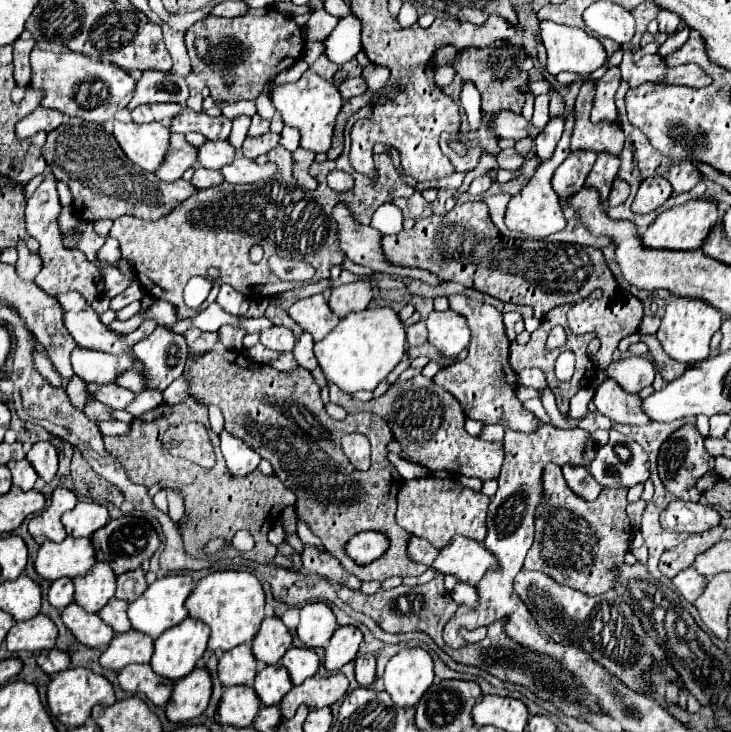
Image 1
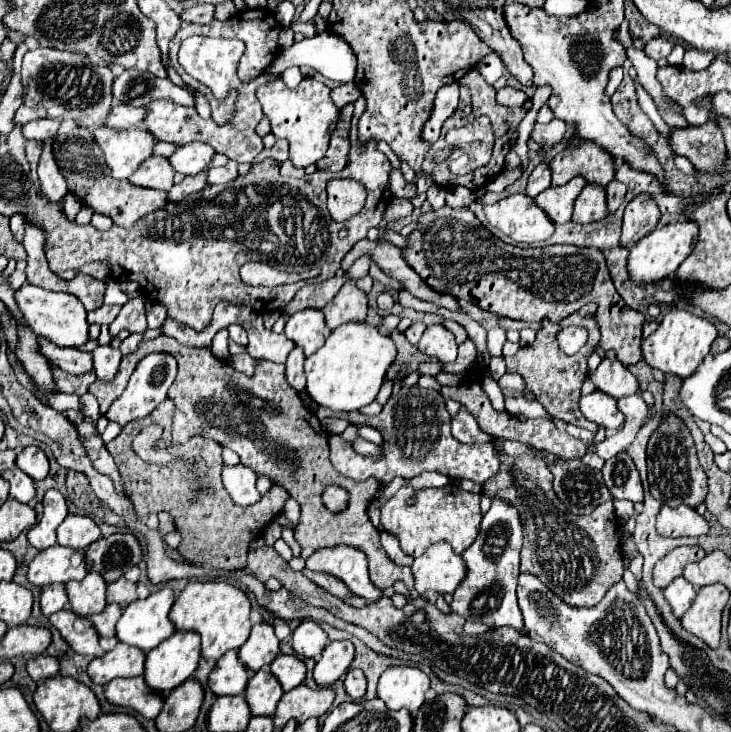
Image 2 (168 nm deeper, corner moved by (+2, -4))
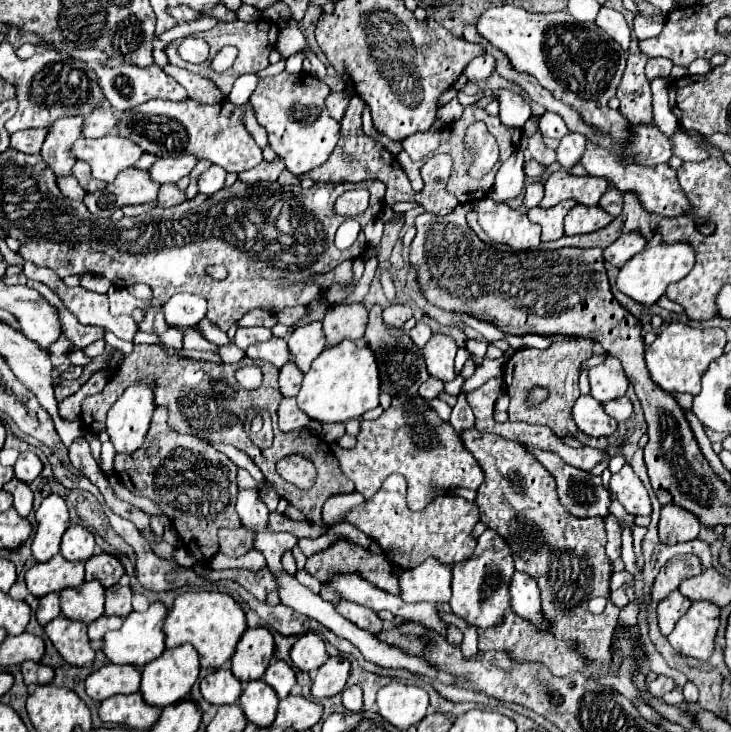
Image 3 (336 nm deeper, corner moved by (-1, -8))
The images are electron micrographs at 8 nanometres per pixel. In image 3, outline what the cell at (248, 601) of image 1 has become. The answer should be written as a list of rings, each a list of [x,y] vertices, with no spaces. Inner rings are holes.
[[[200,591],[200,593],[182,593],[176,597],[164,631],[166,647],[178,647],[184,643],[194,645],[200,655],[200,665],[206,669],[218,669],[236,653],[236,643],[246,631],[246,615],[242,607],[228,595],[220,591]]]

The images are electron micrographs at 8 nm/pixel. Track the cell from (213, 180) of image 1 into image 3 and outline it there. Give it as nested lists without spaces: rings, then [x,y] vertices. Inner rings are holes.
[[[162,185],[160,189],[160,195],[156,199],[158,207],[174,207],[174,205],[180,205],[182,201],[186,201],[186,191],[182,191],[178,185]]]

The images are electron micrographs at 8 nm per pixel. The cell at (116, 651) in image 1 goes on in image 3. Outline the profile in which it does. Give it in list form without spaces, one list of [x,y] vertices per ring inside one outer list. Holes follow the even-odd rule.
[[[108,663],[86,679],[86,693],[98,703],[116,693],[136,693],[138,687],[140,669],[134,665]]]

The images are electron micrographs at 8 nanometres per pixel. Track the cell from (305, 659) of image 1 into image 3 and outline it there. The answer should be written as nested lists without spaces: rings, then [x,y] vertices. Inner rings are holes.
[[[278,659],[266,669],[264,681],[278,693],[280,699],[284,699],[292,691],[292,687],[296,685],[296,673],[286,661]]]

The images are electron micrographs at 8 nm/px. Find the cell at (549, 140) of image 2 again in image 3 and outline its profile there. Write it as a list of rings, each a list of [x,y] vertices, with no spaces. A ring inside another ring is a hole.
[[[568,133],[562,137],[560,145],[556,147],[558,163],[564,169],[570,169],[572,165],[576,165],[580,161],[582,151],[584,151],[584,137],[580,133]]]

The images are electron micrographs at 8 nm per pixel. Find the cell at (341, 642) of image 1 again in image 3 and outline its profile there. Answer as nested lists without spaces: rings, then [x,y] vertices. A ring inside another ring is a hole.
[[[330,657],[316,673],[312,683],[312,695],[314,699],[324,699],[340,693],[346,685],[350,673],[350,661],[346,657]]]

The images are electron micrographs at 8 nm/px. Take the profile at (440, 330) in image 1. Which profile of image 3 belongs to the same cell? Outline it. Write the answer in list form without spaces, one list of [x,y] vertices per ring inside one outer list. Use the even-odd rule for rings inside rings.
[[[442,333],[432,335],[430,341],[422,349],[428,373],[442,381],[454,379],[456,377],[456,373],[454,373],[456,351],[458,351],[458,345],[450,335],[442,335]]]

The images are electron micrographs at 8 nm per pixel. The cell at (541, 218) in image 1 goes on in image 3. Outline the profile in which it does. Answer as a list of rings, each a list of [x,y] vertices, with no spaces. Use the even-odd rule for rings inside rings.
[[[490,197],[476,203],[476,213],[478,223],[492,241],[506,243],[516,251],[538,249],[540,225],[532,223],[524,213],[508,207],[506,203],[496,203]]]

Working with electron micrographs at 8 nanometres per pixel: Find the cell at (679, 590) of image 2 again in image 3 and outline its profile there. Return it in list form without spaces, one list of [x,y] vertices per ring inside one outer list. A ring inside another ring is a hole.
[[[672,591],[666,599],[658,603],[658,625],[664,635],[670,635],[672,627],[676,627],[678,619],[690,609],[690,605],[692,601],[680,591]]]

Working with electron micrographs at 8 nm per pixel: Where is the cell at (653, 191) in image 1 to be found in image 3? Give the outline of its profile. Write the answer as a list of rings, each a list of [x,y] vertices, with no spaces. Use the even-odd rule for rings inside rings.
[[[630,231],[620,235],[606,251],[604,251],[604,259],[608,263],[612,263],[614,267],[622,267],[630,257],[634,257],[636,253],[640,253],[646,247],[646,239],[642,233],[638,231]]]

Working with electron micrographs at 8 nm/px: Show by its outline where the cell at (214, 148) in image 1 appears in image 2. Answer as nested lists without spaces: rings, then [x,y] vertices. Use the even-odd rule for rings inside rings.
[[[193,141],[193,143],[187,143],[187,145],[179,147],[179,149],[169,157],[169,163],[171,163],[171,167],[173,167],[177,173],[197,175],[199,171],[205,169],[205,165],[211,163],[213,155],[215,155],[215,151],[213,151],[207,143]]]

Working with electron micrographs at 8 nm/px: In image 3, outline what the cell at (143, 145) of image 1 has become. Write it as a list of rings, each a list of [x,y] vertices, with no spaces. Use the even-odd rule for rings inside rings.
[[[116,133],[98,139],[80,137],[72,151],[76,159],[82,159],[92,167],[92,175],[96,175],[96,179],[106,183],[112,183],[120,171],[132,167],[144,153],[136,143]]]

